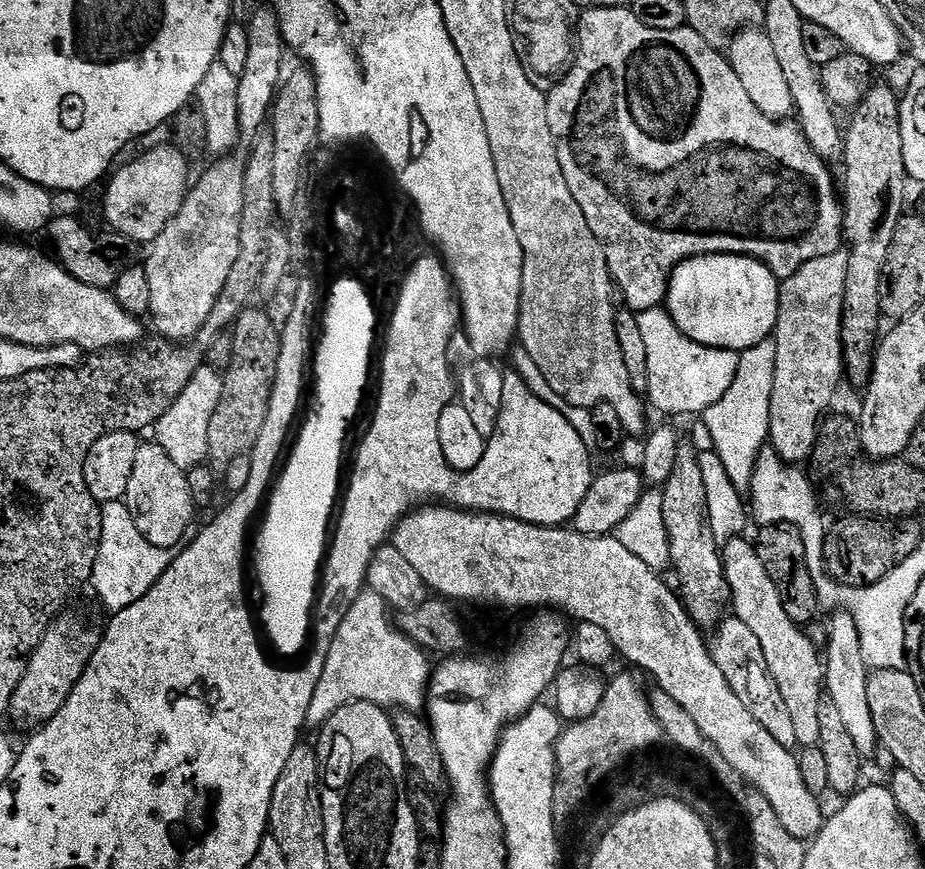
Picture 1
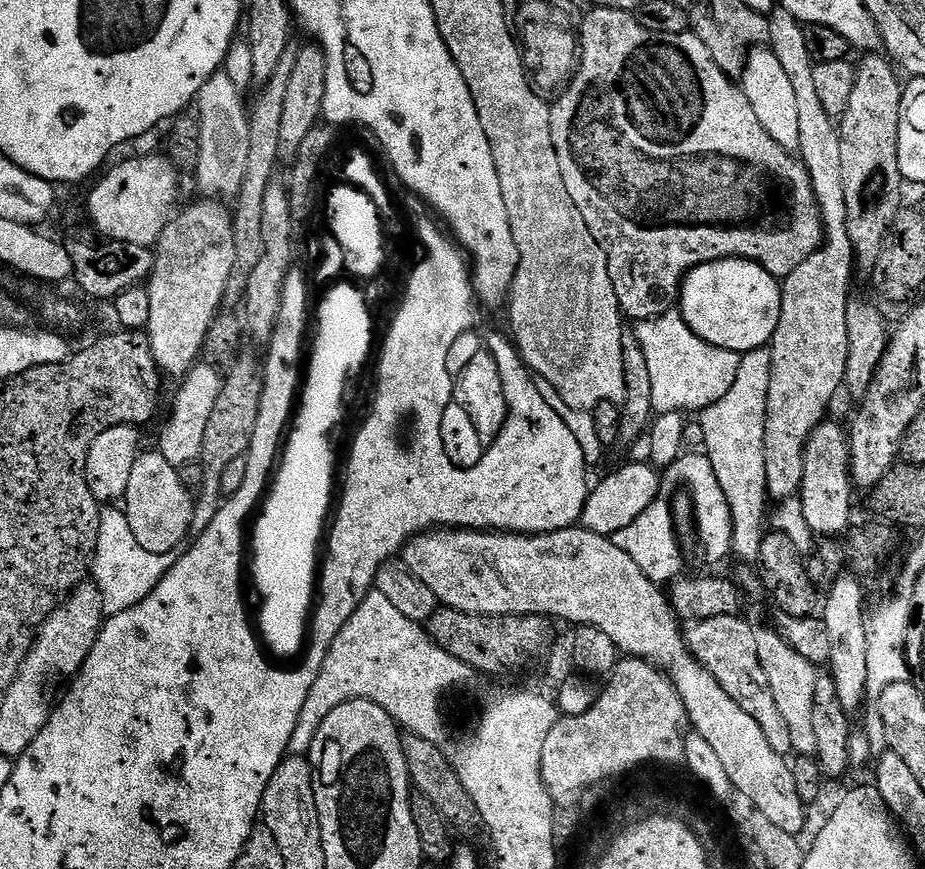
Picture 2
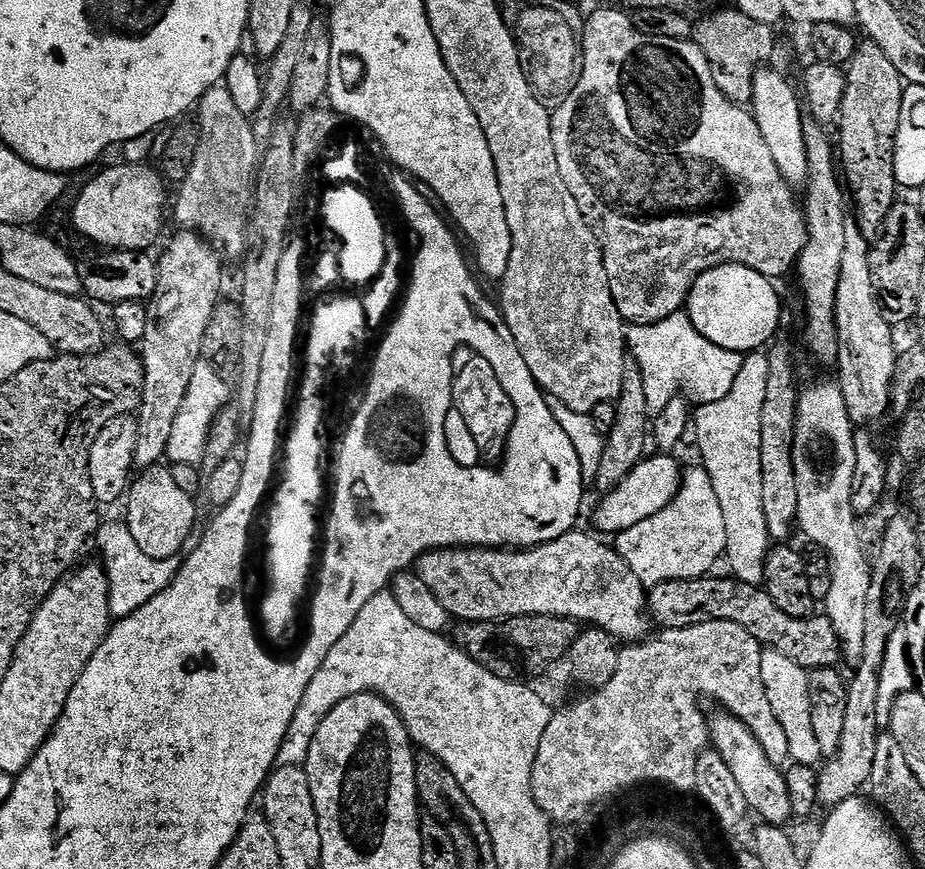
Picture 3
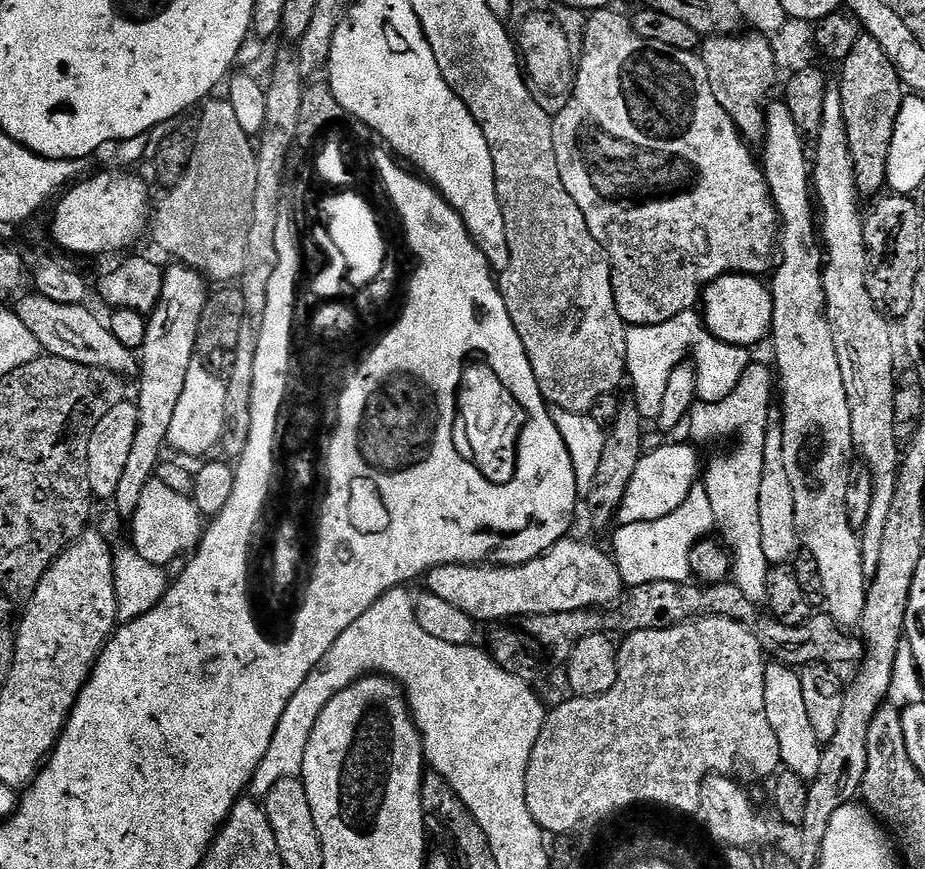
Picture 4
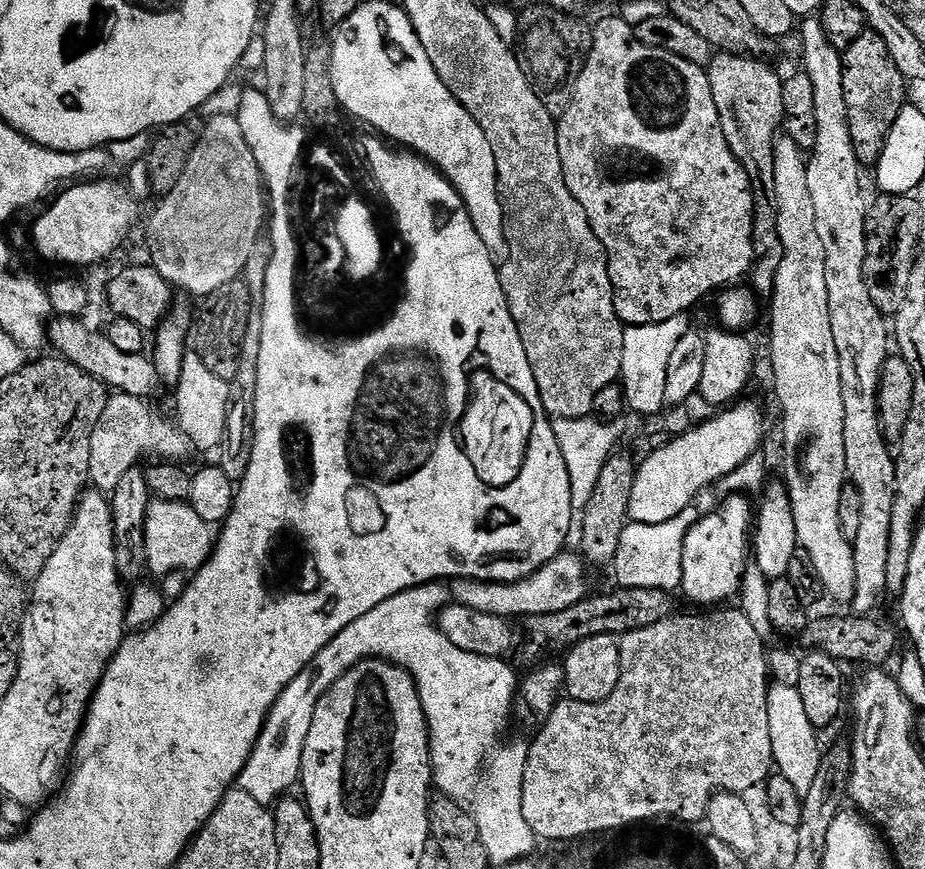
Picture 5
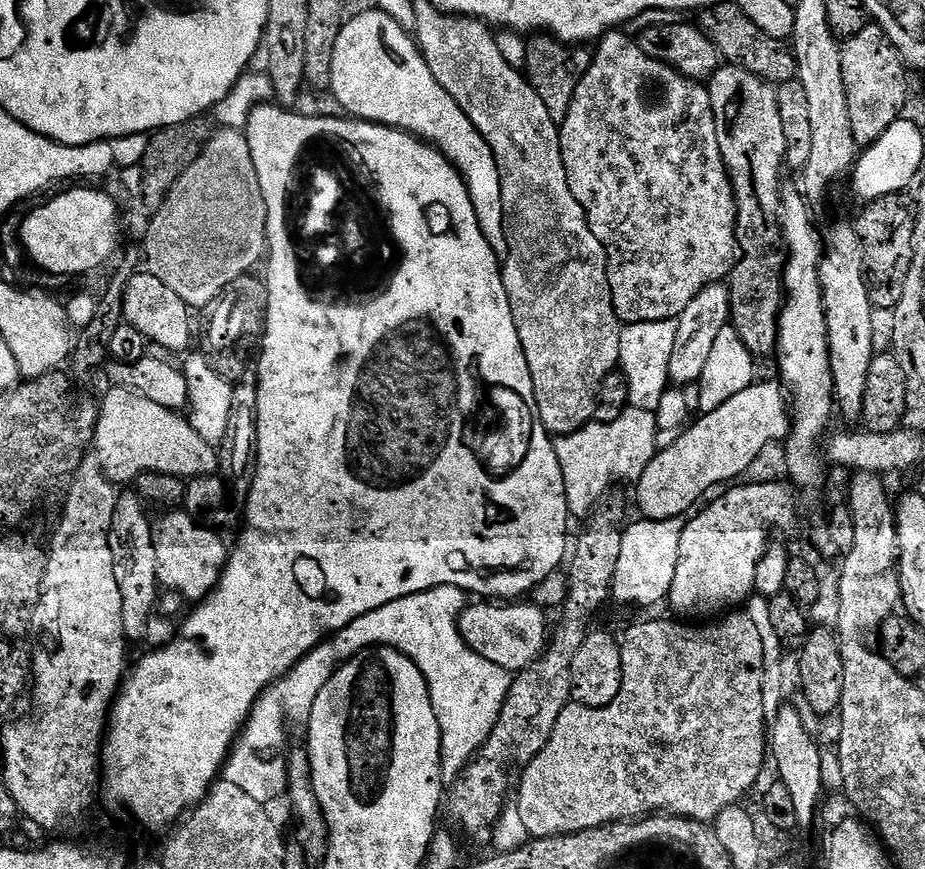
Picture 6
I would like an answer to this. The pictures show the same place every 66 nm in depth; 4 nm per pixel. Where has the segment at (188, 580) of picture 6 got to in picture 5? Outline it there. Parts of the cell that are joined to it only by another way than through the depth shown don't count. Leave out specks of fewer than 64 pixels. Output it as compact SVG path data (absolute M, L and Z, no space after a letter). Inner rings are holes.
M153 499L146 514L146 556L148 572L168 576L171 572L195 574L212 557L214 547L213 525L202 522L187 502Z

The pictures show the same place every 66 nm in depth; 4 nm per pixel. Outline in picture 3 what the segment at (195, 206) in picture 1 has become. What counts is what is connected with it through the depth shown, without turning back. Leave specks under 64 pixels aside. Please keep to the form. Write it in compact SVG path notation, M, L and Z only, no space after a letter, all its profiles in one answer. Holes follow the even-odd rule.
M180 230L177 233L169 242L164 257L158 260L158 286L150 301L151 320L146 338L142 341L144 403L140 405L138 413L138 442L134 446L134 465L140 470L157 467L168 455L174 418L178 418L178 410L186 399L186 389L190 386L190 377L194 375L194 366L202 360L200 351L202 338L206 338L206 326L210 326L210 318L222 300L220 287L224 284L224 268L220 265L221 253L198 232Z

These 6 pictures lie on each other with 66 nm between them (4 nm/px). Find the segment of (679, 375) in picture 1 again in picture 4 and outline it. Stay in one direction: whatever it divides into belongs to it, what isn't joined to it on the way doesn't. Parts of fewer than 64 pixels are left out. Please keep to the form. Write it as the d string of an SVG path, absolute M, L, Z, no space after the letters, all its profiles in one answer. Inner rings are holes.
M699 311L683 312L678 318L661 324L637 324L628 328L626 334L627 379L632 380L631 397L635 398L643 419L655 422L662 410L662 397L670 374L690 356L696 366L696 395L706 402L722 402L734 386L738 386L742 374L746 374L750 363L749 349L737 344L722 342L704 326L704 317Z

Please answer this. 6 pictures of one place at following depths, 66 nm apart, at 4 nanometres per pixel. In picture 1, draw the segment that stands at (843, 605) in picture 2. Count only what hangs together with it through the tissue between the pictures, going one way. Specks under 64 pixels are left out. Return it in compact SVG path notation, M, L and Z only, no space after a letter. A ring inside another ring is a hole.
M835 611L831 618L828 644L826 650L824 649L824 690L839 710L841 720L851 735L856 750L862 758L868 758L876 748L878 750L880 744L874 718L870 712L868 684L870 669L862 656L860 636L852 615L848 612Z

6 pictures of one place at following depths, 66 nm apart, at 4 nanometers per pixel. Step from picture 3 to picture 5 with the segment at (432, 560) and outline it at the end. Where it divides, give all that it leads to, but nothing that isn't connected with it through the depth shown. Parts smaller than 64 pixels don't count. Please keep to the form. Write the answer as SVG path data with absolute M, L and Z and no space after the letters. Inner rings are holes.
M568 555L556 556L546 566L538 569L530 579L519 580L513 584L483 584L480 580L457 580L450 588L451 599L462 606L470 606L470 610L482 610L482 614L505 618L539 618L542 614L573 608L578 601L589 595L589 569L579 555Z

